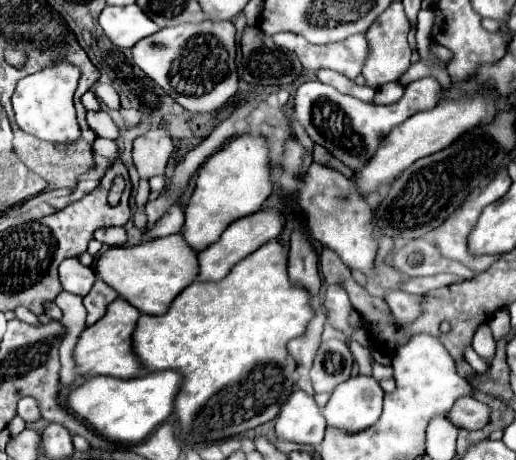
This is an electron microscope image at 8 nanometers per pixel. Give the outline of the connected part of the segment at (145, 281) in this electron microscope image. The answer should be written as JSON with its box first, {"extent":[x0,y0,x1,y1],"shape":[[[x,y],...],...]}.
{"extent":[96,234,198,314],"shape":[[[182,234],[152,238],[136,246],[114,246],[100,254],[96,274],[112,284],[120,298],[136,306],[144,314],[164,314],[170,302],[196,280],[198,252],[184,240]]]}

